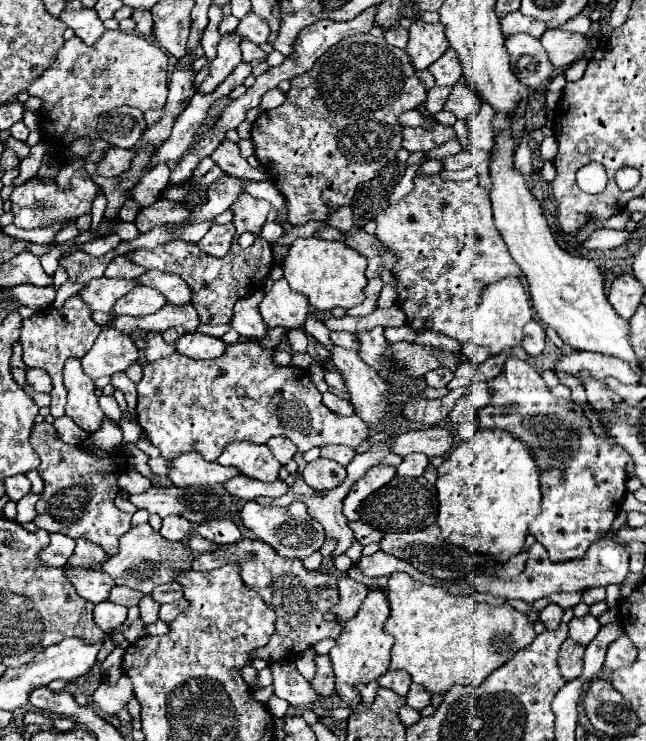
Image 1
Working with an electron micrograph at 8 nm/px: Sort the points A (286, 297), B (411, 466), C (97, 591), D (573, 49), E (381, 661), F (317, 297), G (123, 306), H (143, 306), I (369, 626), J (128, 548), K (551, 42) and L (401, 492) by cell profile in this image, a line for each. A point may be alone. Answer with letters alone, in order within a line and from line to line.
A
B
C
D K
E I
F
G H
J
L

